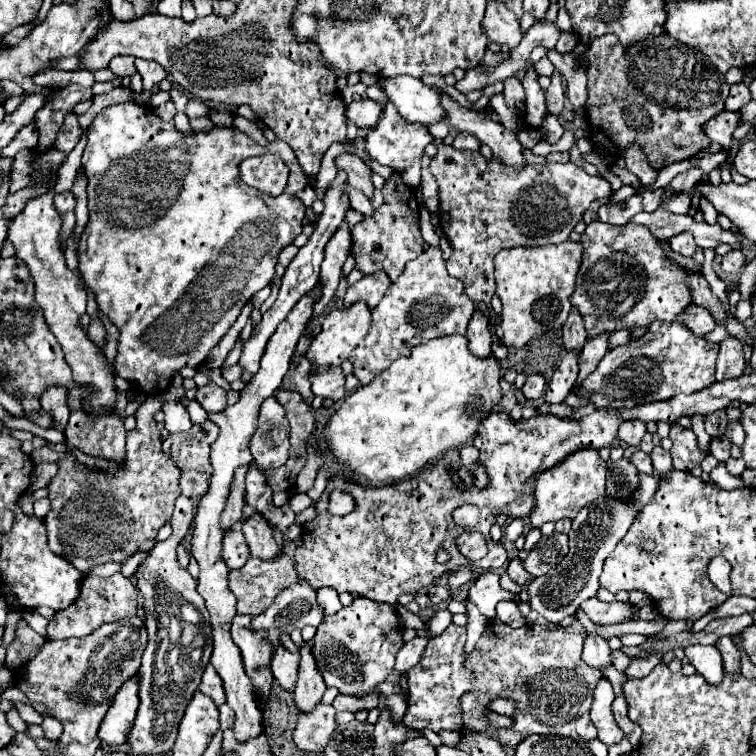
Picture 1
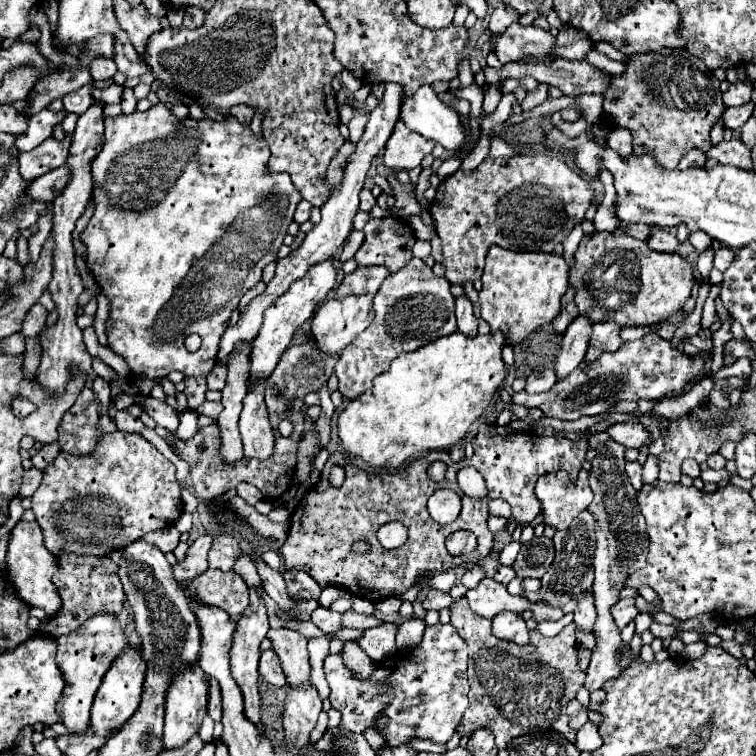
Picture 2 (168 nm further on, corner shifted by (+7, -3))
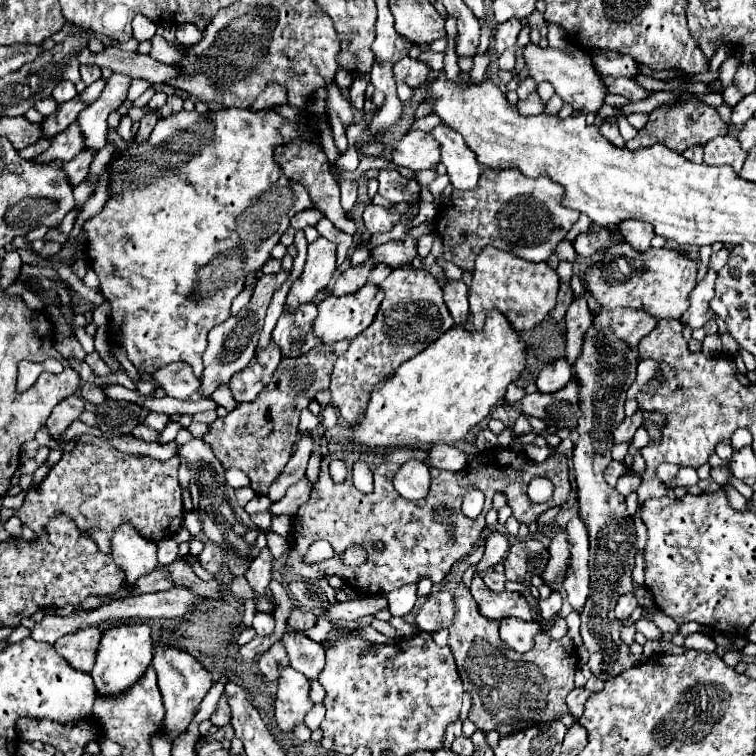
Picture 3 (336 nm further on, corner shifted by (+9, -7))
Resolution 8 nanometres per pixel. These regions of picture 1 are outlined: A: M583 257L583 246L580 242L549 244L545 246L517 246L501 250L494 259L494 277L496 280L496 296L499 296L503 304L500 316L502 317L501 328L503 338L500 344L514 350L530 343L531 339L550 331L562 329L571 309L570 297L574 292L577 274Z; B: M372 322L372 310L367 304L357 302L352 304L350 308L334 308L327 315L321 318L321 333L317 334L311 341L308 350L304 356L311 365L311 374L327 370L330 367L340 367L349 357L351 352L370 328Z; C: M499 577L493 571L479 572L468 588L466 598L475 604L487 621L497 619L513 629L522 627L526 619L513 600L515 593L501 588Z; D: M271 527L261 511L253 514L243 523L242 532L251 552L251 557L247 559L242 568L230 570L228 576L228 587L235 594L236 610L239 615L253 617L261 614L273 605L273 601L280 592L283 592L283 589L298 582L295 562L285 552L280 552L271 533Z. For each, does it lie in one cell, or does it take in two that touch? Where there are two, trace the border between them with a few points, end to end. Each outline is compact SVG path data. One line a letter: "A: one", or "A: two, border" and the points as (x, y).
A: one
B: one
C: two, border (512, 600), (504, 599), (496, 605), (496, 618)
D: two, border (280, 552), (273, 559), (251, 557)

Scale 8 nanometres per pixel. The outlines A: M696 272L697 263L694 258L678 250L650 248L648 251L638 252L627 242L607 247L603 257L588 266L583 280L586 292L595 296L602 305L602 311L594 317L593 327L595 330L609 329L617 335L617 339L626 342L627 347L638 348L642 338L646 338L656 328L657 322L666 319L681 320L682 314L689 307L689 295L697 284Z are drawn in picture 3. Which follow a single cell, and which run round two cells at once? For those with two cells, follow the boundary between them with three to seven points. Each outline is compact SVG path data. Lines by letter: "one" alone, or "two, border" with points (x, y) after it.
A: two, border (602, 310), (617, 308), (641, 310), (646, 312), (656, 322)

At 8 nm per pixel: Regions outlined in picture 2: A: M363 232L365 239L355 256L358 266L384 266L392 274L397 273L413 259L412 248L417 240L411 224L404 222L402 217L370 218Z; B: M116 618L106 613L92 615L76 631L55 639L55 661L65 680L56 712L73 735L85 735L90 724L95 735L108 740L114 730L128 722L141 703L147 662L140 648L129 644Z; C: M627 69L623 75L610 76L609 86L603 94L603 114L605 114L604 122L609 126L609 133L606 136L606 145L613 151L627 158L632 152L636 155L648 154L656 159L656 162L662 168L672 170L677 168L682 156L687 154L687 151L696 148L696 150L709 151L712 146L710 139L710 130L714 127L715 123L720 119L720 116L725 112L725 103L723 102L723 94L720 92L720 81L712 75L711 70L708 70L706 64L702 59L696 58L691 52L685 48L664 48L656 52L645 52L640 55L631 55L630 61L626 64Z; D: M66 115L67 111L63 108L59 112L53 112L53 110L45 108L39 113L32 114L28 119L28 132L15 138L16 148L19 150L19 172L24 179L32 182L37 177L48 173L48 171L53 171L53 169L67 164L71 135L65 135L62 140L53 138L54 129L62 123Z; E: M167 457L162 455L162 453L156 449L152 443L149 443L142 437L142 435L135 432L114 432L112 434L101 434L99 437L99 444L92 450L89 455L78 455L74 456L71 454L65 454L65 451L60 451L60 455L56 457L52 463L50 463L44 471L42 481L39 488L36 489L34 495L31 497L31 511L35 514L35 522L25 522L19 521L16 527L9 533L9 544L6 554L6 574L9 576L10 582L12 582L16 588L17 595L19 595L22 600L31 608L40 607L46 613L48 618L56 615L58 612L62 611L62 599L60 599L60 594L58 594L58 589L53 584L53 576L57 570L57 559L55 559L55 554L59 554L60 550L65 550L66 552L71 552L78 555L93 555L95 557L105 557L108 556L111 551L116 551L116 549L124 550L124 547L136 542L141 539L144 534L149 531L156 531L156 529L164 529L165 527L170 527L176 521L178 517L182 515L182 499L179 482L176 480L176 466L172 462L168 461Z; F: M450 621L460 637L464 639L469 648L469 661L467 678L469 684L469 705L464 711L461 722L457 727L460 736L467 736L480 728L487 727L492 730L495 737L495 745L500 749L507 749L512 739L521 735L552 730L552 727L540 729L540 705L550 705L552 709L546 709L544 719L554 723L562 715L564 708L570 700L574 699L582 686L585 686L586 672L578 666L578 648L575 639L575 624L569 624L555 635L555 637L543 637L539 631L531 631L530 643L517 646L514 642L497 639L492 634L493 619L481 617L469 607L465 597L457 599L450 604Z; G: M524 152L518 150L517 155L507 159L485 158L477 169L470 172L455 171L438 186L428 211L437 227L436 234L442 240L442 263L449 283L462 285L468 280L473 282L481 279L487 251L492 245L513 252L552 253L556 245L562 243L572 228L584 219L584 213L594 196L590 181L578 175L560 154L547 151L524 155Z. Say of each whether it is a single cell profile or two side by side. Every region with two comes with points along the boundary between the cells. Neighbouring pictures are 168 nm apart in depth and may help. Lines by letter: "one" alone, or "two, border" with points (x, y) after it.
A: one
B: two, border (129, 645), (115, 657), (105, 671), (91, 703), (90, 723)
C: two, border (609, 128), (613, 126), (624, 127), (631, 135), (633, 151)
D: two, border (52, 138), (46, 138), (30, 150), (19, 152)
E: two, border (35, 522), (41, 531), (43, 544), (54, 554)
F: one
G: one

